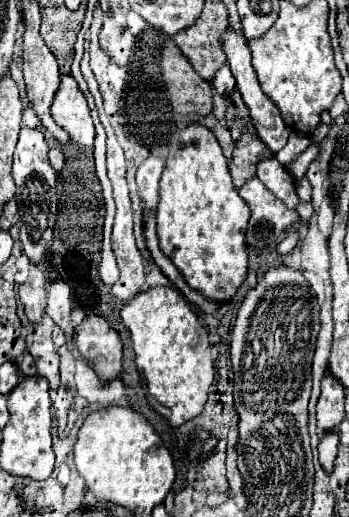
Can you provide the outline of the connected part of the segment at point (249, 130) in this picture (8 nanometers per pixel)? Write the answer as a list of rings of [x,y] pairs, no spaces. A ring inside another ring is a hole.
[[[234,89],[232,95],[228,97],[226,121],[228,121],[228,129],[232,133],[232,139],[236,143],[234,155],[230,161],[230,175],[234,179],[236,189],[240,189],[244,185],[244,181],[248,181],[256,175],[258,161],[272,157],[274,153],[256,135],[256,127],[252,125],[248,107],[244,105],[238,89]]]

